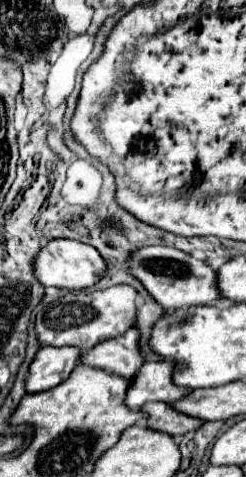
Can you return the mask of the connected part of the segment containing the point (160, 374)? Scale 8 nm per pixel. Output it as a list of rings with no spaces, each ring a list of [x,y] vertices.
[[[165,359],[165,361],[143,363],[137,377],[133,377],[129,383],[125,405],[129,405],[131,409],[137,411],[149,401],[175,403],[177,399],[183,399],[185,395],[189,395],[193,389],[175,385],[173,373],[175,373],[173,361]]]

